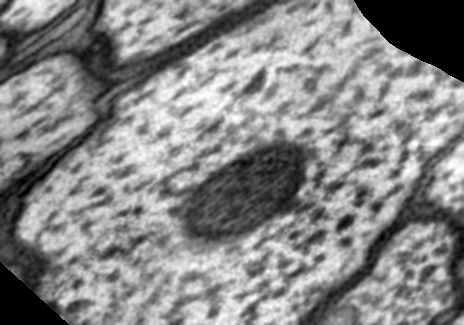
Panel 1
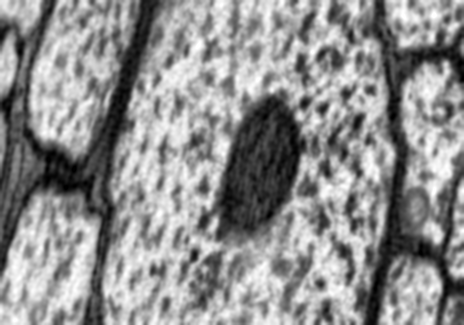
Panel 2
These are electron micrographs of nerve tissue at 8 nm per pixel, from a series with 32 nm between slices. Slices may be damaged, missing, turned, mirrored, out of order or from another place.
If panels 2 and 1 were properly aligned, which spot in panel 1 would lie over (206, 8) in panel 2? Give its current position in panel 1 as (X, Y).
(317, 31)

